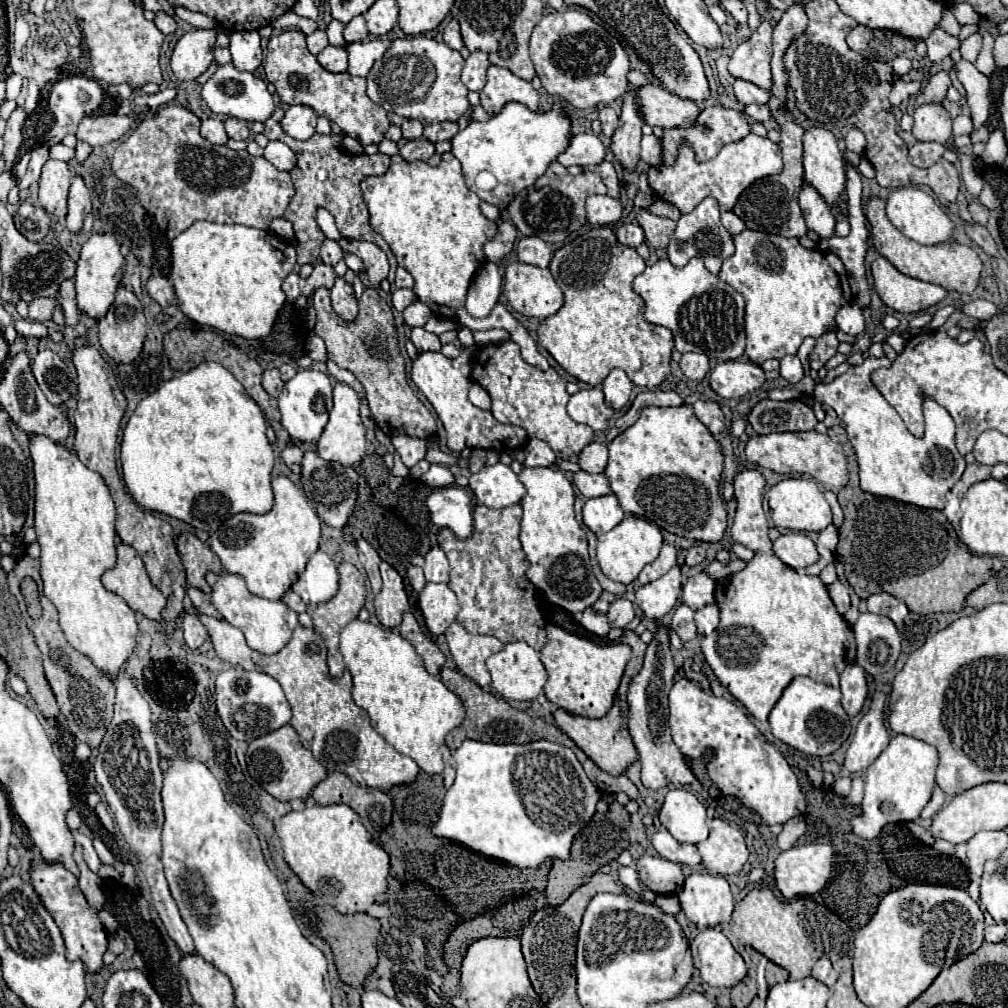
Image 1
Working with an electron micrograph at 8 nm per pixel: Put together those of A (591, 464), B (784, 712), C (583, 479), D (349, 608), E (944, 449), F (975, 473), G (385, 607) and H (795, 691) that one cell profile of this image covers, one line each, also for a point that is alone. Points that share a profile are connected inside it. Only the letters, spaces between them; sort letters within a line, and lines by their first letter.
A
B H
C
D
E
F
G

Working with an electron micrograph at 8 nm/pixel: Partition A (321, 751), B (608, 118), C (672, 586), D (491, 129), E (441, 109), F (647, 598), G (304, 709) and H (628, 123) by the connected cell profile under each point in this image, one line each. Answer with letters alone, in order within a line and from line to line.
A G
B
C F
D
E
H

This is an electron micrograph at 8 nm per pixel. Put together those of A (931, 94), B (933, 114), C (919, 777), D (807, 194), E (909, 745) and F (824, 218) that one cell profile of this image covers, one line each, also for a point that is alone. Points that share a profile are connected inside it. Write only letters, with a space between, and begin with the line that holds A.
A
B
C E
D F

